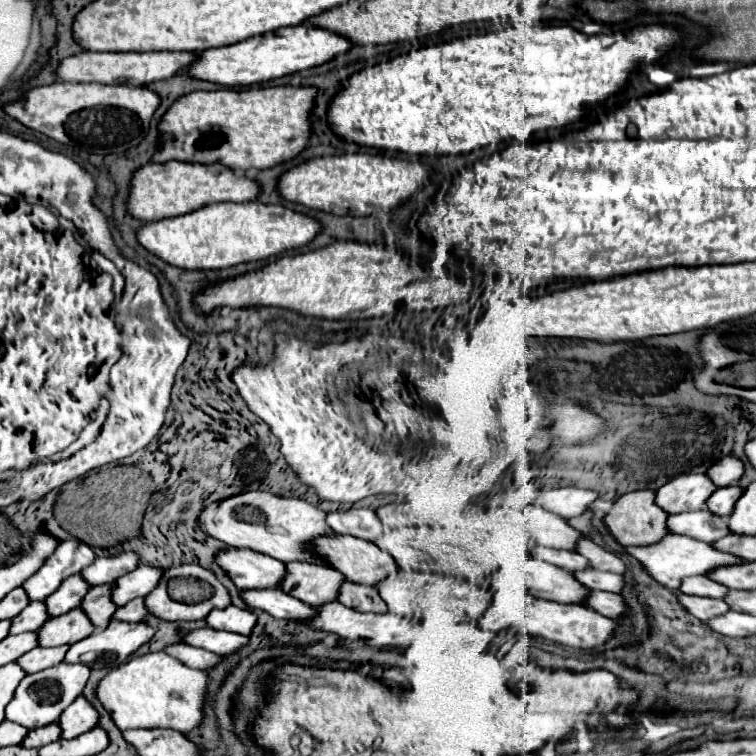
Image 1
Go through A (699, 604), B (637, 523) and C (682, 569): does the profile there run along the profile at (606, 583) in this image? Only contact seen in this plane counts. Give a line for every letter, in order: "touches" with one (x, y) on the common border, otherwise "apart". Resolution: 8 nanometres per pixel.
A: apart
B: apart
C: apart

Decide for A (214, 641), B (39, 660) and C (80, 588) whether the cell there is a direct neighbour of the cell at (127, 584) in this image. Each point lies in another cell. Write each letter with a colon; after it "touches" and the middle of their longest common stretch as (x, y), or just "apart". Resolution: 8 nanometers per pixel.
A: apart
B: apart
C: apart

